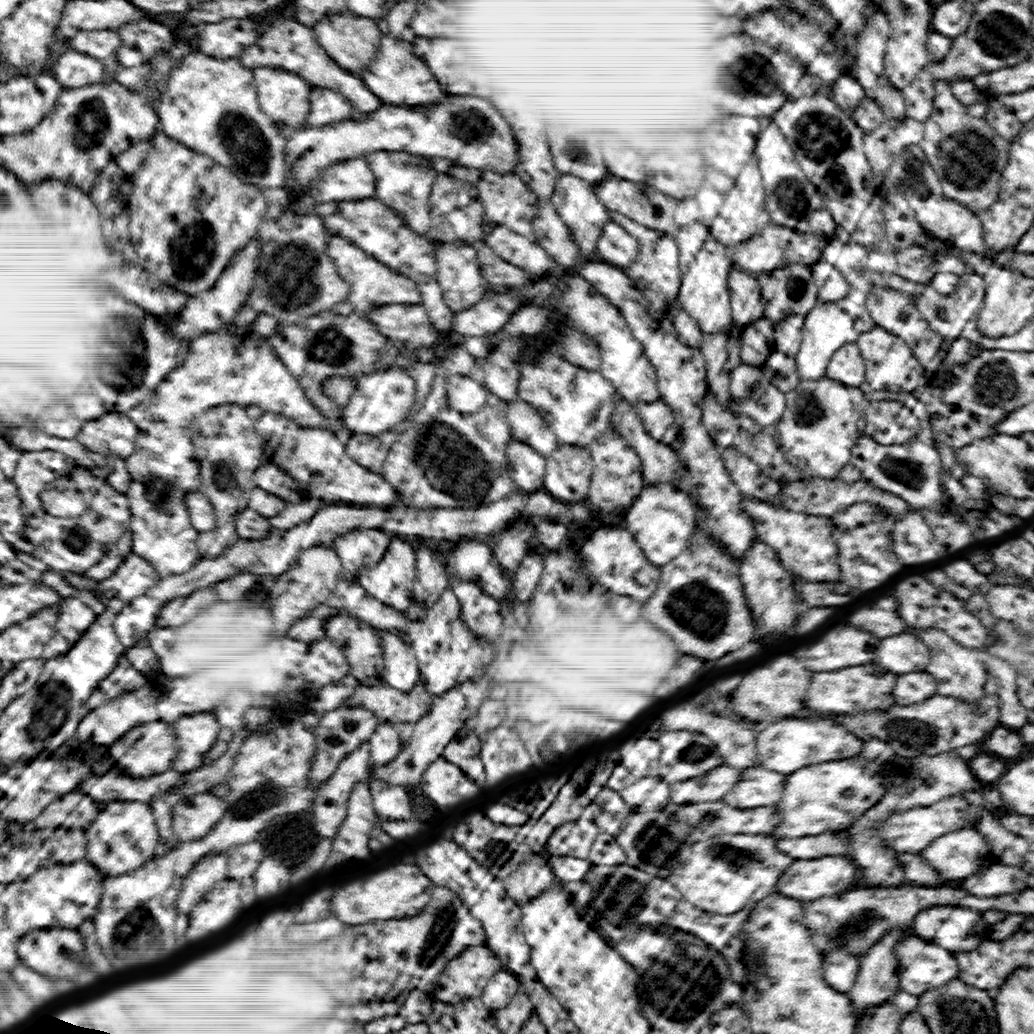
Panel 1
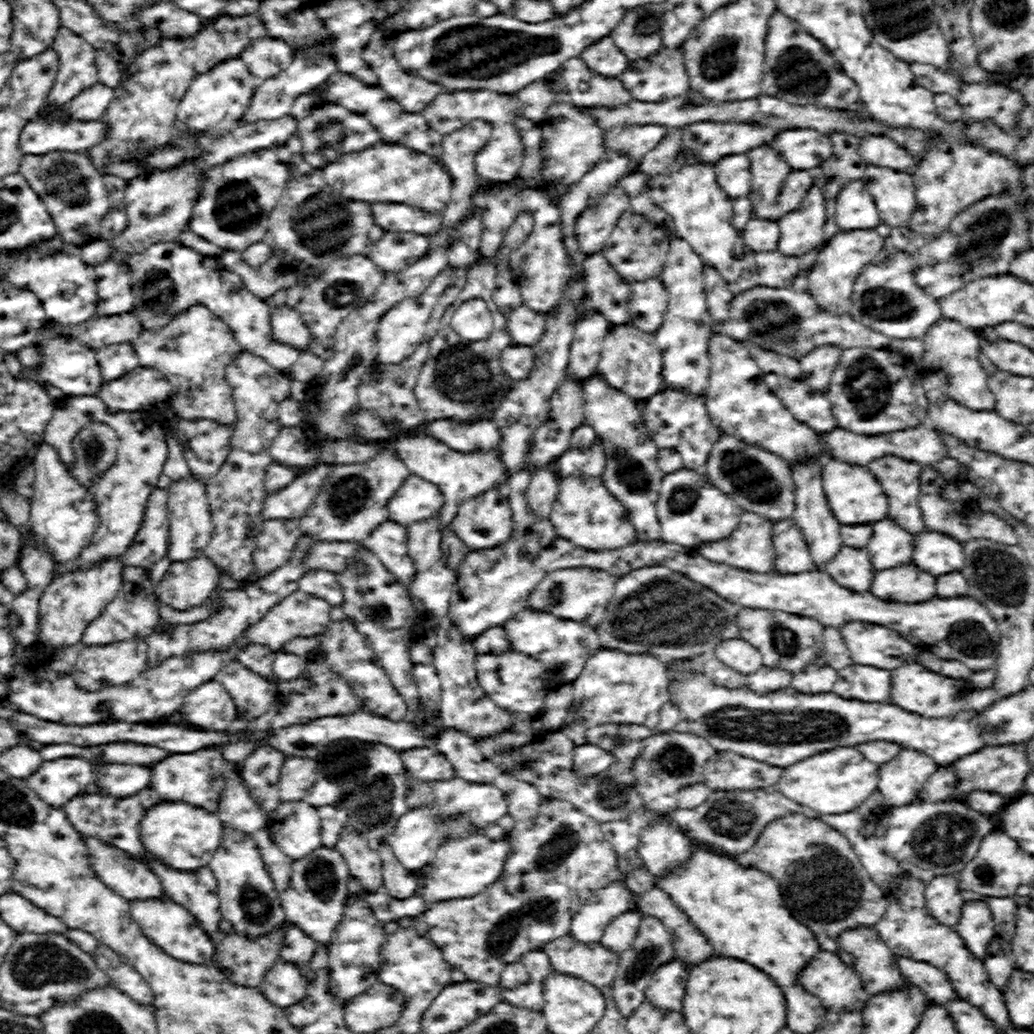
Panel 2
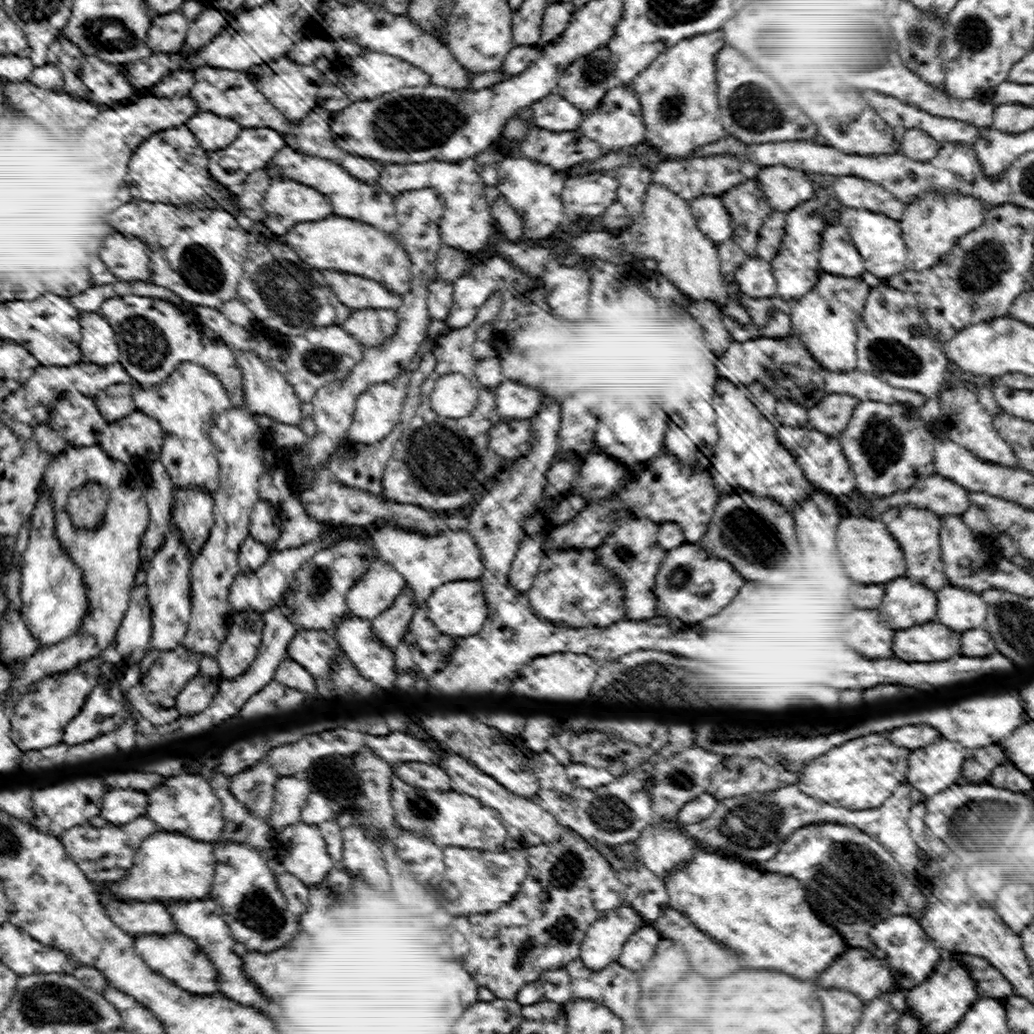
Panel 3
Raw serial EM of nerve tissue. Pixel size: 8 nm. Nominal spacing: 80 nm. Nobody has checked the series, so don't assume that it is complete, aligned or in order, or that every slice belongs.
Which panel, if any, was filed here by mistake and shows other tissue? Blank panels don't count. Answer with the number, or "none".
none

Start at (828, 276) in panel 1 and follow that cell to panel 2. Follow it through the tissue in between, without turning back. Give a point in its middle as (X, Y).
(805, 150)

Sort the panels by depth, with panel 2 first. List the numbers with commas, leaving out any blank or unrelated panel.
2, 3, 1

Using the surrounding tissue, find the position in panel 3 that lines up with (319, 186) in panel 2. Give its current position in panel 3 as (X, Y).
(281, 256)

